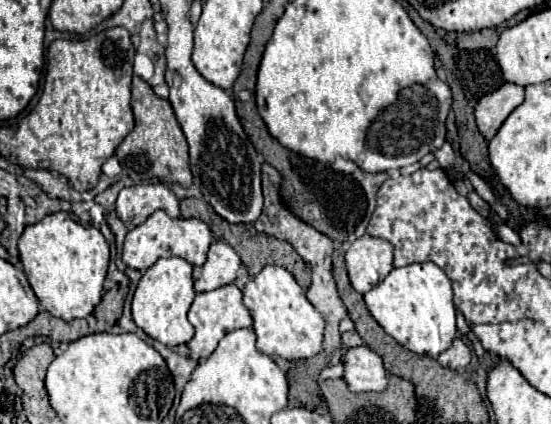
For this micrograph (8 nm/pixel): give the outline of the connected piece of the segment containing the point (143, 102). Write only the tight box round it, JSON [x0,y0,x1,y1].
[115,76,191,188]

